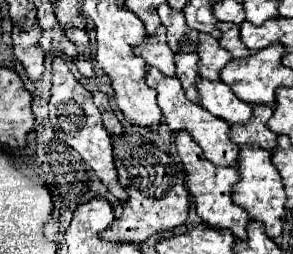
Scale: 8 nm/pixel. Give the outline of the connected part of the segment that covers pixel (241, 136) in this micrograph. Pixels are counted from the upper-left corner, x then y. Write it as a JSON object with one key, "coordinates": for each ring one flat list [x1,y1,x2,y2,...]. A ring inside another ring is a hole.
{"coordinates":[[255,106,253,114,247,122,243,124,231,124,229,136,235,144,257,144,265,148,267,152,275,150,277,144,277,134,267,128,267,120,271,118,271,108,269,106]]}

